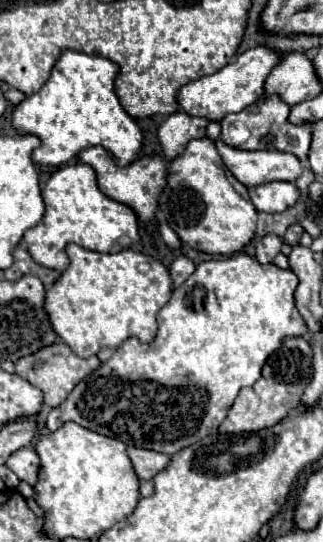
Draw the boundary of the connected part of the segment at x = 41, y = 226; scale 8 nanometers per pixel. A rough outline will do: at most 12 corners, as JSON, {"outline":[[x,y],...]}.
{"outline":[[59,168],[45,216],[23,240],[63,272],[69,242],[119,252],[141,238],[135,212],[97,188],[95,170]]}

